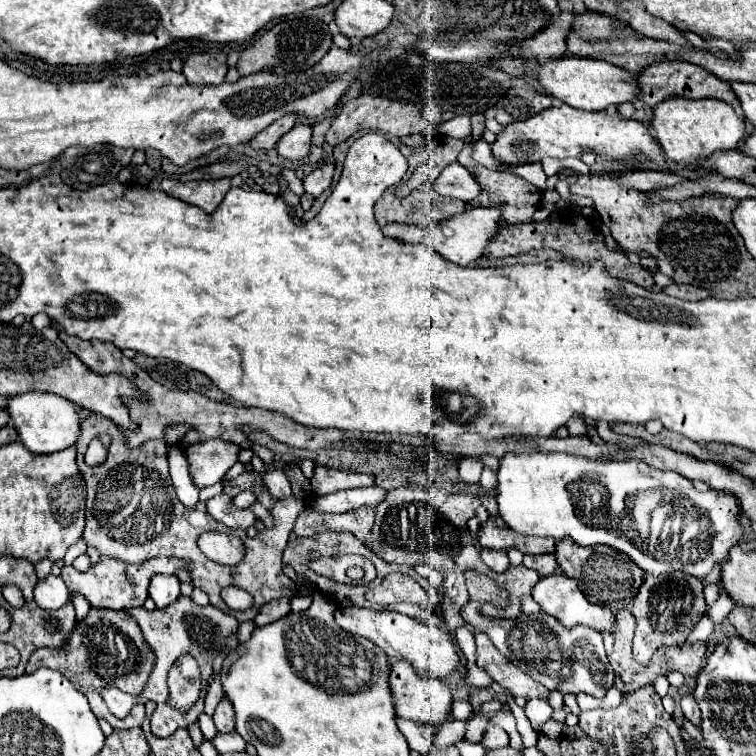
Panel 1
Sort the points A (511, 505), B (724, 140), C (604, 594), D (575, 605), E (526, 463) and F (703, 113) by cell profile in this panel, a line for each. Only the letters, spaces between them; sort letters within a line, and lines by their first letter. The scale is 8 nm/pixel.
A E
B F
C
D

